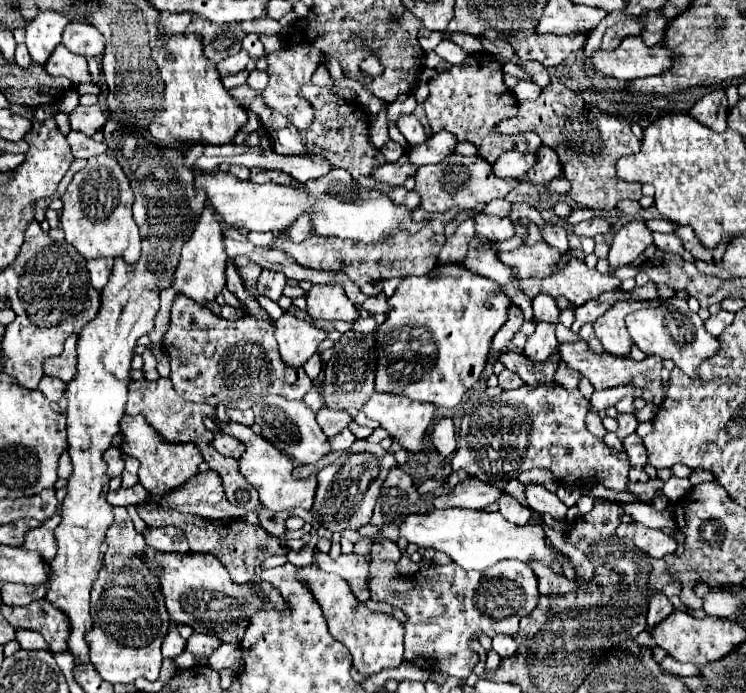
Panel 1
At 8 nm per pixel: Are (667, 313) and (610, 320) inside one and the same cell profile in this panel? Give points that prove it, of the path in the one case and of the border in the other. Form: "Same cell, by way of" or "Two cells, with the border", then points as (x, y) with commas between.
Two cells, with the border (633, 344), (633, 340), (629, 337), (629, 332), (626, 328), (625, 317), (632, 312), (644, 308), (657, 308), (662, 305), (662, 301)

